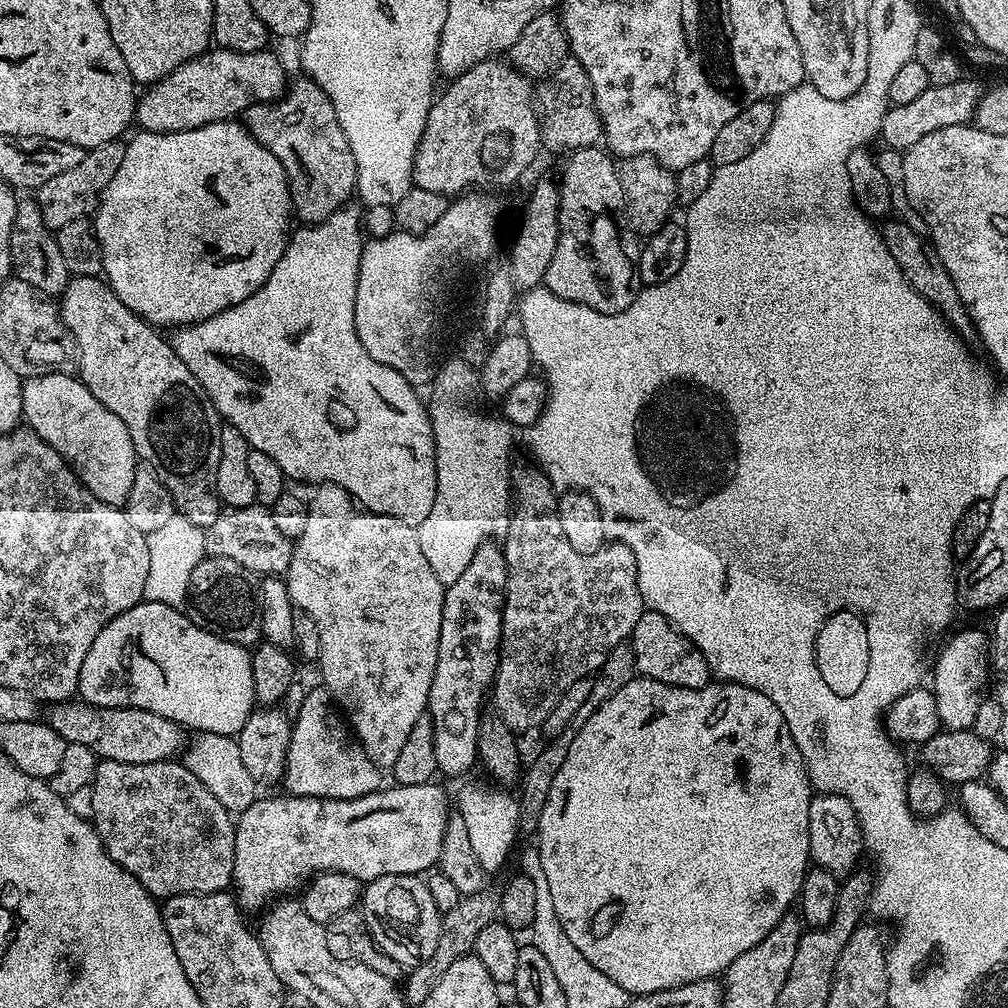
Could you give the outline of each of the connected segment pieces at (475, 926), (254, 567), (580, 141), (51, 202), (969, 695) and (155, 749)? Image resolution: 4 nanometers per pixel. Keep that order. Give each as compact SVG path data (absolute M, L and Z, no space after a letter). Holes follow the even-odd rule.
M481 890L463 897L458 902L458 906L454 906L454 910L443 913L440 922L440 937L434 954L430 954L430 958L419 961L415 965L416 969L409 974L408 981L406 981L407 976L403 981L402 991L409 1005L418 1006L422 1002L426 1002L426 998L430 998L430 990L434 990L434 986L438 986L438 978L442 978L442 974L446 974L446 970L450 970L450 966L454 966L454 962L458 962L458 958L469 955L474 942L478 942L478 933L485 926L490 926L490 922L498 919L497 893L488 891Z
M257 503L249 508L225 507L216 515L214 522L204 528L204 550L207 555L234 558L234 562L246 566L253 574L287 573L293 547L293 541L284 537L276 525L273 513Z
M571 58L559 64L535 85L536 110L540 118L540 138L545 149L571 154L578 148L599 145L602 140L600 115L594 102L594 90L586 70Z
M111 140L100 148L91 149L82 158L82 162L78 162L78 166L64 171L63 174L57 174L55 178L50 178L50 182L35 189L34 199L40 207L42 222L46 227L55 230L66 226L66 222L91 217L100 204L100 196L104 193L110 178L114 178L118 166L122 166L123 153L124 144L120 140Z
M976 628L956 633L936 656L936 669L931 669L930 687L938 702L938 718L948 730L968 730L986 698L984 687L990 684L990 640Z
M73 698L53 703L46 722L67 744L86 746L100 760L145 764L173 759L185 747L186 732L179 724L162 714L141 708L103 708ZM185 736L185 740L184 740ZM180 748L180 749L179 749ZM176 751L178 751L176 753Z

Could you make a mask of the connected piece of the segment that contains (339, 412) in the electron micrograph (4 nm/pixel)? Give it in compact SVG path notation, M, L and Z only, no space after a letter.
M352 206L339 208L321 224L297 227L291 233L282 258L278 258L278 266L274 266L274 274L266 278L266 282L257 292L250 294L250 298L238 302L234 307L214 314L209 320L177 327L173 331L176 333L170 336L170 343L178 358L182 358L186 366L190 366L190 374L198 378L221 417L240 431L242 438L246 438L249 449L257 448L262 450L262 454L270 454L270 458L274 458L274 462L282 466L289 481L309 480L312 486L323 483L337 484L345 488L361 508L375 512L378 516L389 516L418 526L426 518L426 514L430 514L436 501L436 438L425 401L422 396L420 400L419 394L412 389L411 382L403 376L405 373L401 369L393 368L391 364L383 364L372 358L358 336L354 322L354 302L358 290L360 255L366 243L365 237L360 237L360 234L362 235L362 220L360 216L356 217Z

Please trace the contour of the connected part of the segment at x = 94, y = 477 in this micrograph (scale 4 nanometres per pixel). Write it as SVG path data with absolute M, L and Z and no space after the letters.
M64 370L29 376L20 385L23 423L38 434L72 467L80 481L102 502L122 506L127 502L138 457L130 434L118 418L75 375Z

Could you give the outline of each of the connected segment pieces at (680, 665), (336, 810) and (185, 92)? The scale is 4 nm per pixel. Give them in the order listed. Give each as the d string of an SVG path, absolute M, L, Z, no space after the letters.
M645 610L638 618L630 637L632 656L636 659L636 672L658 682L679 688L705 688L713 679L706 658L660 612Z
M436 782L419 784L418 786L401 784L399 786L391 786L392 788L384 786L378 792L371 792L362 798L350 798L349 800L332 800L329 796L293 796L291 794L283 794L284 796L276 796L274 798L259 797L247 810L239 813L238 819L235 821L236 837L234 838L234 870L232 871L232 879L234 881L234 895L241 909L267 909L270 902L295 893L292 892L295 888L297 890L303 889L306 882L311 881L313 876L321 872L345 872L362 882L377 880L383 876L415 876L427 873L439 861L440 851L442 850L442 838L444 837L450 811L448 796L439 788L438 784Z
M213 47L211 50L201 52L193 60L187 60L170 74L154 84L143 89L142 95L136 101L135 123L146 132L181 132L194 130L198 126L206 126L210 122L230 120L243 114L250 105L257 102L270 104L279 100L286 91L284 68L276 61L272 50L263 52L235 52L229 48Z

